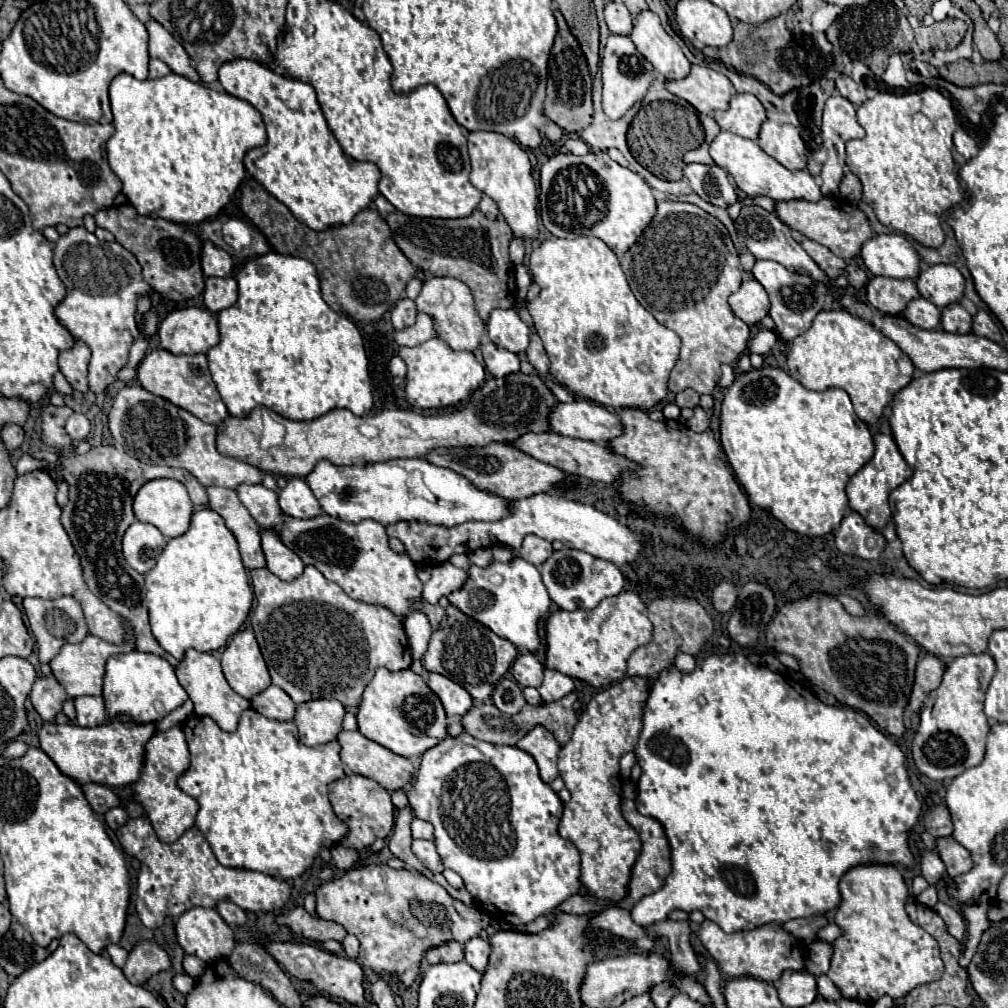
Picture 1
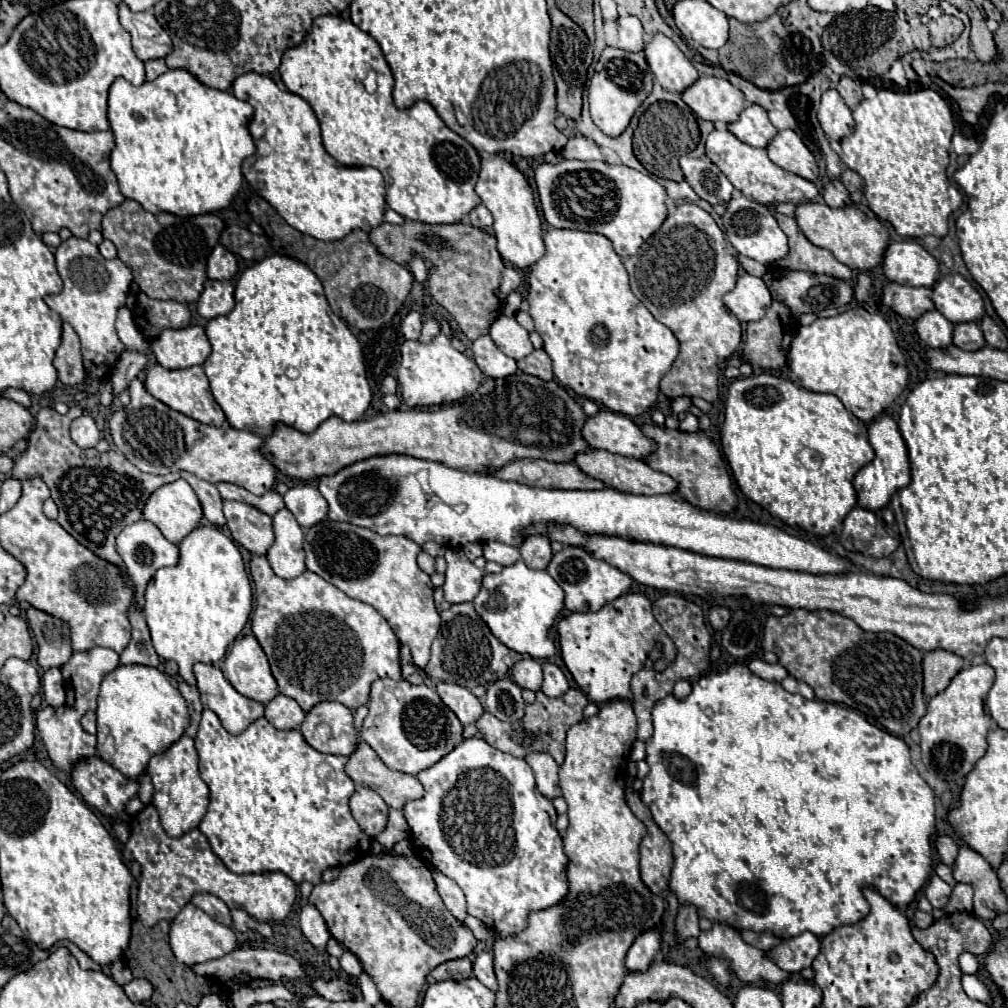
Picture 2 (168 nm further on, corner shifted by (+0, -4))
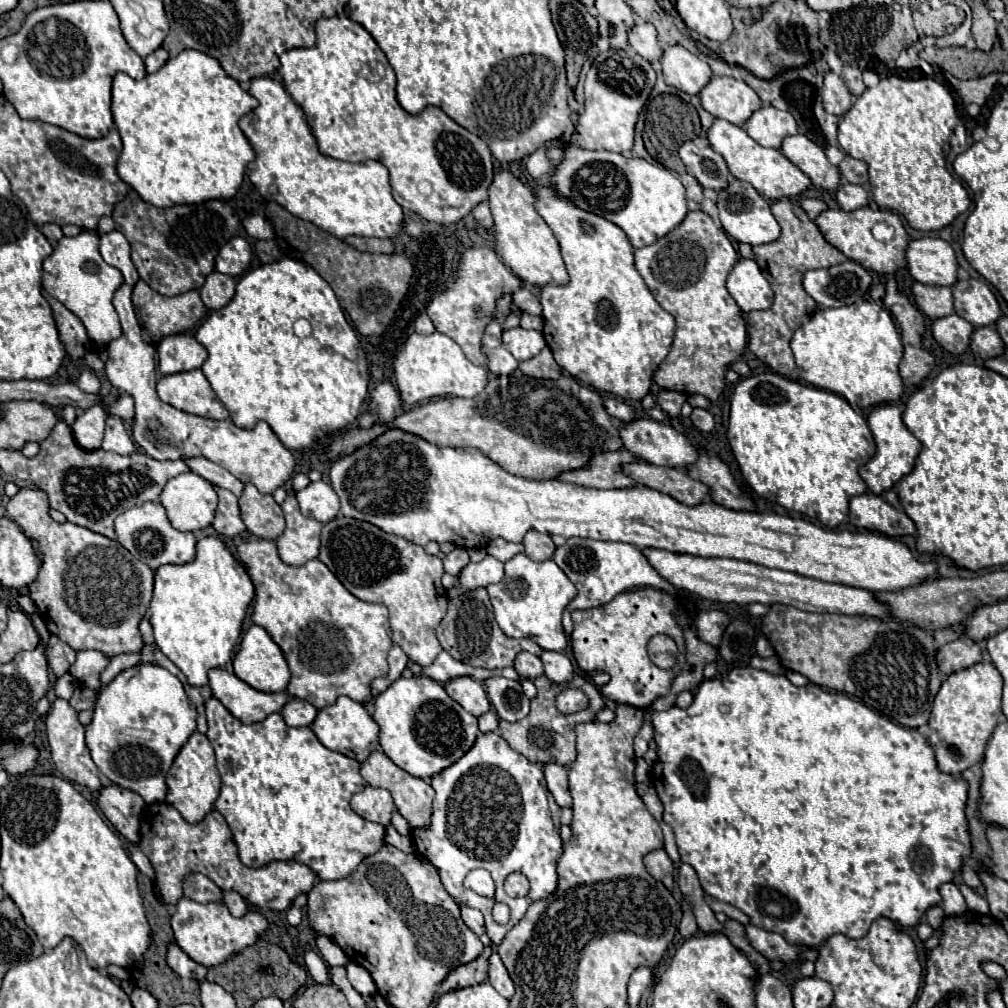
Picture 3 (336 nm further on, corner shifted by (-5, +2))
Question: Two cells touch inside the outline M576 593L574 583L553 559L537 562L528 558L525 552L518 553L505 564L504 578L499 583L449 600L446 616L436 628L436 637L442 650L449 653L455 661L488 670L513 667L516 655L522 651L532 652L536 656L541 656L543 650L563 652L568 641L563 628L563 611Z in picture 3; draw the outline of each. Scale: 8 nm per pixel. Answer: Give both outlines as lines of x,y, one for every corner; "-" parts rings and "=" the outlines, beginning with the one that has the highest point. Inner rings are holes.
523,553
516,554
505,564
505,574
499,583
485,587
493,607
494,618
503,633
511,639
532,639
542,650
563,652
568,636
563,628
563,611
577,593
576,586
553,559
542,562
532,561
=
485,588
475,589
449,600
446,616
436,628
436,637
442,650
449,653
455,661
473,668
492,670
513,667
516,655
522,651
532,652
536,656
543,653
542,648
532,639
511,639
502,632
494,618
493,607

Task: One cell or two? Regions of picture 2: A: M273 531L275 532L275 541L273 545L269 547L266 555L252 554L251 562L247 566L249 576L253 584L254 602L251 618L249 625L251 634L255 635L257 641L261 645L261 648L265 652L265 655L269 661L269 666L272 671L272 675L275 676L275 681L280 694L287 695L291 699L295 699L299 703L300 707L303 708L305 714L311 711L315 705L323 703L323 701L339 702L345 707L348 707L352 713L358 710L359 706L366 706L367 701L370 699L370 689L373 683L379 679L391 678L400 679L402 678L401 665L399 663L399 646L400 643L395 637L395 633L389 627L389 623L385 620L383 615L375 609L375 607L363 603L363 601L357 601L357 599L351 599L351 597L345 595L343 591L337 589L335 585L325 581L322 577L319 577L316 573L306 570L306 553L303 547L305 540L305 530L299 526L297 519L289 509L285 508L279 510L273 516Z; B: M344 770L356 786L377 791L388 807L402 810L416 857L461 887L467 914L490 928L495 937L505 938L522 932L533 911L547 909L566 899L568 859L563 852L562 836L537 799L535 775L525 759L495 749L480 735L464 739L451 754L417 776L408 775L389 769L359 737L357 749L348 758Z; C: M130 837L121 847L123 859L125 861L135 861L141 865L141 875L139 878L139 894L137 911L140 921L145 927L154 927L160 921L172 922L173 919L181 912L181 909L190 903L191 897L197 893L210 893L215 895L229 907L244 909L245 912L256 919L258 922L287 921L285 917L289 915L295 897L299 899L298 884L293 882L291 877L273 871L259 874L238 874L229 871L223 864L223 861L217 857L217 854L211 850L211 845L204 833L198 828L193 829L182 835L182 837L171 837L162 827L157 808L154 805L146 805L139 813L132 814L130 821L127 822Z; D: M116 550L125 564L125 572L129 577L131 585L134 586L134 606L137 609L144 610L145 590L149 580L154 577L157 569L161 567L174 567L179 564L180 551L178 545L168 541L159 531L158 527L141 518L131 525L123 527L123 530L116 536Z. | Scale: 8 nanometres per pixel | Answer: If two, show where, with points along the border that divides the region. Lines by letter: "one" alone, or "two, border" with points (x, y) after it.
A: two, border (266, 555), (271, 568), (283, 578), (295, 578), (305, 569)
B: two, border (416, 776), (424, 790), (424, 795), (409, 801), (402, 810)
C: one
D: one

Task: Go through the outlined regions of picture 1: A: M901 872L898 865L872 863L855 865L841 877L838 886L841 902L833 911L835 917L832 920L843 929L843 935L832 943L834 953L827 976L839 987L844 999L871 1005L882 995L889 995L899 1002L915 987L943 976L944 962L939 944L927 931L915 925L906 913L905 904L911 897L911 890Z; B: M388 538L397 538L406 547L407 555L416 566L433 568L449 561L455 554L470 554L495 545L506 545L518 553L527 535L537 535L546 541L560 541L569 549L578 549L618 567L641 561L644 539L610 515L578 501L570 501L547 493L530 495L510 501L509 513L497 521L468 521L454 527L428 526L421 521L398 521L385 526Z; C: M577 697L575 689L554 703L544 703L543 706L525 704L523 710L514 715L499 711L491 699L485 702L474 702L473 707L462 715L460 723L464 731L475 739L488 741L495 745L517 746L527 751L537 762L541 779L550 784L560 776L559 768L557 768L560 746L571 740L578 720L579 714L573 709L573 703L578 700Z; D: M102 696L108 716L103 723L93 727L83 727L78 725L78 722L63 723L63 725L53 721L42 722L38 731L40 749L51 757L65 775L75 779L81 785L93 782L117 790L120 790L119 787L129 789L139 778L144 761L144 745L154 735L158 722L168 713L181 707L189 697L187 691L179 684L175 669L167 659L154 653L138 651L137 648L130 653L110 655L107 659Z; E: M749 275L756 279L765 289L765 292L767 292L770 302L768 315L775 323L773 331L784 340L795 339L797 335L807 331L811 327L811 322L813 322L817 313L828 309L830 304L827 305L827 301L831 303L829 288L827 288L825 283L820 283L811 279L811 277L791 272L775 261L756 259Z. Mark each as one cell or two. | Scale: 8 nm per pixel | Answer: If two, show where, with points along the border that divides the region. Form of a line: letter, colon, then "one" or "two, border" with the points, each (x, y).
A: one
B: one
C: two, border (516, 745), (536, 724), (544, 726), (560, 745)
D: two, border (108, 718), (114, 717), (118, 713), (124, 713), (134, 722), (157, 722)
E: one

